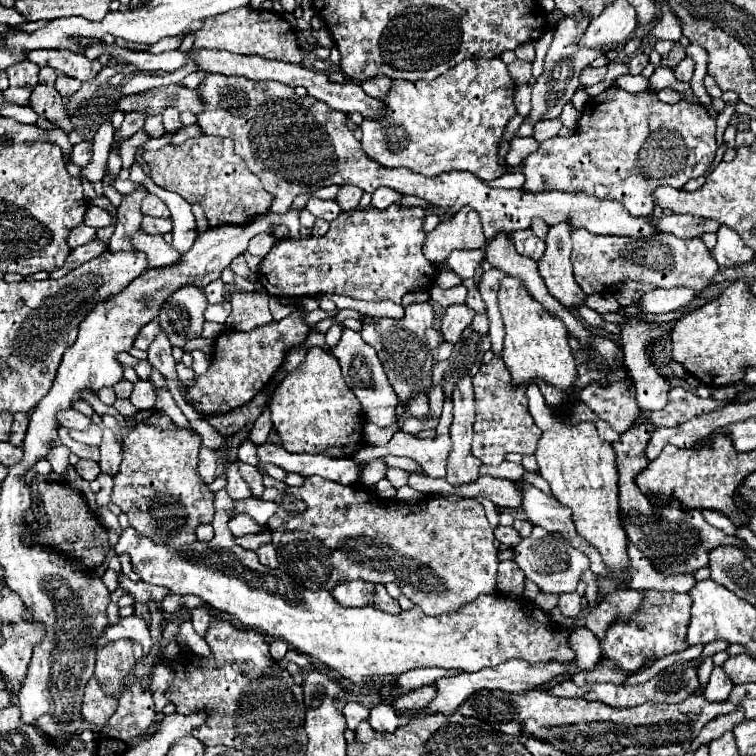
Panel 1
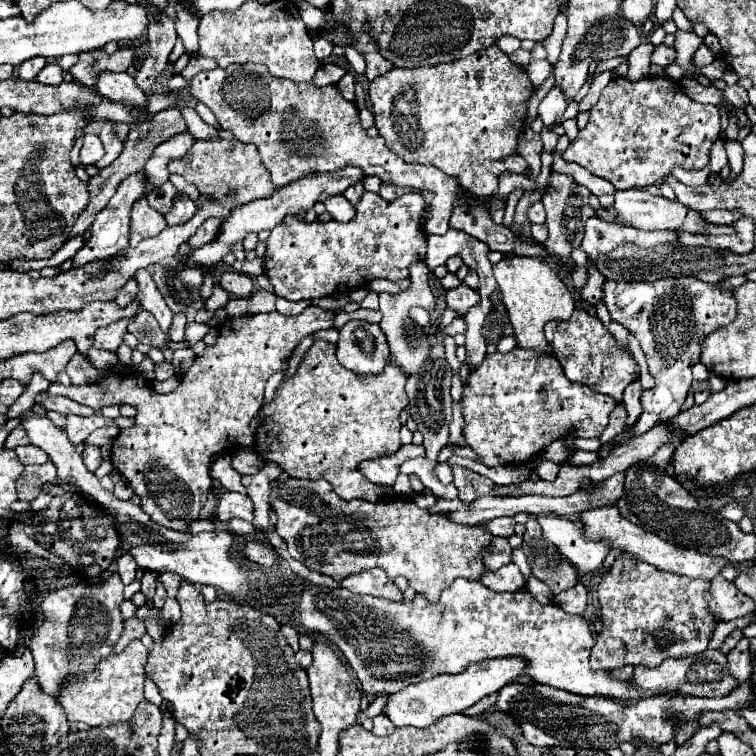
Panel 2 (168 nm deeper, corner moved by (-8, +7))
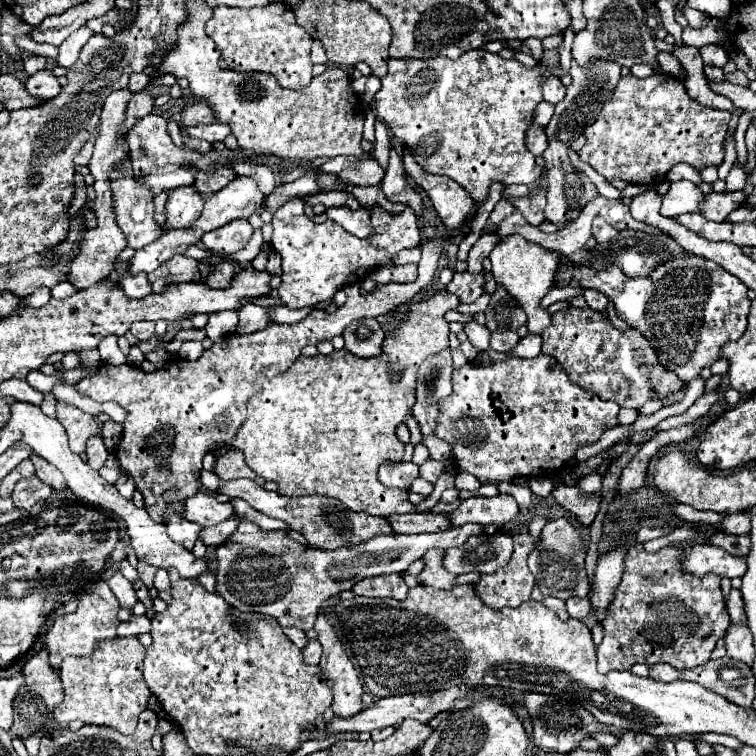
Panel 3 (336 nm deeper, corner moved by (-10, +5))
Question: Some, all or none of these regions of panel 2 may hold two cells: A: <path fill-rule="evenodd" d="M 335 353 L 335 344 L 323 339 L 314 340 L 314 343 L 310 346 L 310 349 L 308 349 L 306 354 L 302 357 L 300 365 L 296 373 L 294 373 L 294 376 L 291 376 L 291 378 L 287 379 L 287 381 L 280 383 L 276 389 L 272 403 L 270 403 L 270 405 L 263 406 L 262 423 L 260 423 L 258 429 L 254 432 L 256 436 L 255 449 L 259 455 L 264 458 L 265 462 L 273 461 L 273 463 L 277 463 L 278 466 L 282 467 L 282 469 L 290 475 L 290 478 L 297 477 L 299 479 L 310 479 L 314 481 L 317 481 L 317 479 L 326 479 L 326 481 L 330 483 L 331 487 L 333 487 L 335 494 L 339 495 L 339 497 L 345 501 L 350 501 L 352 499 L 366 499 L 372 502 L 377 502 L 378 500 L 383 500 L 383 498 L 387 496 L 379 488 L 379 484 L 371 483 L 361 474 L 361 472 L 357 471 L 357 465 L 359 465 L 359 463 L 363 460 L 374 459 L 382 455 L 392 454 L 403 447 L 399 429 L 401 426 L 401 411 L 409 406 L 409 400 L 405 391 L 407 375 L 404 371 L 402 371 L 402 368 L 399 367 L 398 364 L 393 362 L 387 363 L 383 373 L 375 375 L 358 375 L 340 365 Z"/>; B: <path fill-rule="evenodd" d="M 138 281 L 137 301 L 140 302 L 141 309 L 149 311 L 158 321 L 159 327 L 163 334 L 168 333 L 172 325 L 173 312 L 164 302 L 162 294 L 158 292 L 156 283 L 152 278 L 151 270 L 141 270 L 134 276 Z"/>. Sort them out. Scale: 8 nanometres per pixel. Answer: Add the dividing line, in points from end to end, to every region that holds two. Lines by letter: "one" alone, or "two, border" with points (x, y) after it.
A: one
B: one

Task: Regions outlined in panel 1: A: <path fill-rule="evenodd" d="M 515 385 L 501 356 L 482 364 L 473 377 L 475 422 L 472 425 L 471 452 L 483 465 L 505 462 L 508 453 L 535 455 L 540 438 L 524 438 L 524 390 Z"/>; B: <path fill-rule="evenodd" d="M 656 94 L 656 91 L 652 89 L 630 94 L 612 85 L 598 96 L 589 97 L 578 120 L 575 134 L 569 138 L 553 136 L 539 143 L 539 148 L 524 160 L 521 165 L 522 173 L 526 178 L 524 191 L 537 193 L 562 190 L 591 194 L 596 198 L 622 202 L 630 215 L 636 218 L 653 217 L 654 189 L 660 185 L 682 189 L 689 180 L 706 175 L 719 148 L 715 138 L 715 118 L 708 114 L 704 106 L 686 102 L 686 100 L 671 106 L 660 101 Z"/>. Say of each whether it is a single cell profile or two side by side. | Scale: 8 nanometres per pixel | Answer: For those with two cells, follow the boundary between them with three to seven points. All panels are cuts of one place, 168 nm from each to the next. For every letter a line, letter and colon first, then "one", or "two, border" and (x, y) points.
A: one
B: one

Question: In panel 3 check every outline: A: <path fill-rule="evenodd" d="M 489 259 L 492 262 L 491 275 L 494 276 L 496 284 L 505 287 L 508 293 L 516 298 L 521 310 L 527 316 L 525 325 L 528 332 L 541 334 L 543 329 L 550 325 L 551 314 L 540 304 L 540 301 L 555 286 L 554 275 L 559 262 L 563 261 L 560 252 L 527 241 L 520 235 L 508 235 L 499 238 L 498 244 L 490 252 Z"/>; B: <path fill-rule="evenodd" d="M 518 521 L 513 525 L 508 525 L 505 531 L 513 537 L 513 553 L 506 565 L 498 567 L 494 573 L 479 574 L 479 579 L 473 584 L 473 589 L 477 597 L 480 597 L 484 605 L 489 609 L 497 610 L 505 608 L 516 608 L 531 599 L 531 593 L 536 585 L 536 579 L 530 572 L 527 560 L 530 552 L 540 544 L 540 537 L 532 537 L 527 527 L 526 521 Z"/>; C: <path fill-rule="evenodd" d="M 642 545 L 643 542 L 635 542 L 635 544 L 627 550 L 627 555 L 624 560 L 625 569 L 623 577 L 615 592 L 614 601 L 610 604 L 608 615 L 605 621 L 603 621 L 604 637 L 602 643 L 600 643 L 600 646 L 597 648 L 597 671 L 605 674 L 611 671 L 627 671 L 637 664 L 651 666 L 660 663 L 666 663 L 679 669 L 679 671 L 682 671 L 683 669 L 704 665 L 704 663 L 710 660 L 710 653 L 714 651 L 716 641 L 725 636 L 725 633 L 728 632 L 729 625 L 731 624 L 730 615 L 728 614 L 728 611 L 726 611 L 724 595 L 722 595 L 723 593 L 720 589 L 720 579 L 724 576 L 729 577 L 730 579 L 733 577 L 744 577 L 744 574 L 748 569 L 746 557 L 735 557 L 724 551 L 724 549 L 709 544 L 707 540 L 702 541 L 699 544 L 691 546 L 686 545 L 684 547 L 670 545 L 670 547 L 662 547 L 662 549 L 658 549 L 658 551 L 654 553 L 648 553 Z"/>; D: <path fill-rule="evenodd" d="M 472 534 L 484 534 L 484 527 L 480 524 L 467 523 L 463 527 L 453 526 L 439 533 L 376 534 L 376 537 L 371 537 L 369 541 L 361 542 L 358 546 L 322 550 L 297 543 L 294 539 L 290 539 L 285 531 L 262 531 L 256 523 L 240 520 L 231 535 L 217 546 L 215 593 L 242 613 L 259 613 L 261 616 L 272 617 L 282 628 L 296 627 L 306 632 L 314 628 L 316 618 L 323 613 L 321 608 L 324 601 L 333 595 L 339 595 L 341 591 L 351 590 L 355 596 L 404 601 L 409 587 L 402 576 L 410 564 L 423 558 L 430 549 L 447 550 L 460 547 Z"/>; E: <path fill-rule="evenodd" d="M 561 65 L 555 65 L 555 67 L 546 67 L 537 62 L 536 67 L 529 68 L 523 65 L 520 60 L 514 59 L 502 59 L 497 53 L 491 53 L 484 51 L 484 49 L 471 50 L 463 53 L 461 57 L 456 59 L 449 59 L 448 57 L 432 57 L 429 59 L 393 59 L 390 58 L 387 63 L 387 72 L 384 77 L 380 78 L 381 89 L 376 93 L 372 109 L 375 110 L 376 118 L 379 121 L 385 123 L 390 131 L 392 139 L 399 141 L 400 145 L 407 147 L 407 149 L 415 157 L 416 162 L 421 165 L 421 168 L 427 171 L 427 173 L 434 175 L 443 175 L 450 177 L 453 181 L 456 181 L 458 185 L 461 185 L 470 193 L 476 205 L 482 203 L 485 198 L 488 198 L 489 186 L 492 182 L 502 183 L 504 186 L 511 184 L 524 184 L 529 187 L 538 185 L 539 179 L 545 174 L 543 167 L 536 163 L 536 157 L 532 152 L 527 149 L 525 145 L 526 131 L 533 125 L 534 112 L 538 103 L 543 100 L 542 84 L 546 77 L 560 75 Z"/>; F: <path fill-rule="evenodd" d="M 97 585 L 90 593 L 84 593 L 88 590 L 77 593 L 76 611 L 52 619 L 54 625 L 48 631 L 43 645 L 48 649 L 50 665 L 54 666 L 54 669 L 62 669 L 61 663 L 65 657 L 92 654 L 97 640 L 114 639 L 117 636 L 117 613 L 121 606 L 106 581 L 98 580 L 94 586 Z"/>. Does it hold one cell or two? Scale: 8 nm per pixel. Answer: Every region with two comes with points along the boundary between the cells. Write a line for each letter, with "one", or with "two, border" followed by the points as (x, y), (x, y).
A: one
B: one
C: two, border (683, 547), (682, 565), (688, 572), (696, 575), (713, 572), (720, 578)
D: two, border (402, 574), (392, 572), (361, 578), (351, 589)
E: one
F: one

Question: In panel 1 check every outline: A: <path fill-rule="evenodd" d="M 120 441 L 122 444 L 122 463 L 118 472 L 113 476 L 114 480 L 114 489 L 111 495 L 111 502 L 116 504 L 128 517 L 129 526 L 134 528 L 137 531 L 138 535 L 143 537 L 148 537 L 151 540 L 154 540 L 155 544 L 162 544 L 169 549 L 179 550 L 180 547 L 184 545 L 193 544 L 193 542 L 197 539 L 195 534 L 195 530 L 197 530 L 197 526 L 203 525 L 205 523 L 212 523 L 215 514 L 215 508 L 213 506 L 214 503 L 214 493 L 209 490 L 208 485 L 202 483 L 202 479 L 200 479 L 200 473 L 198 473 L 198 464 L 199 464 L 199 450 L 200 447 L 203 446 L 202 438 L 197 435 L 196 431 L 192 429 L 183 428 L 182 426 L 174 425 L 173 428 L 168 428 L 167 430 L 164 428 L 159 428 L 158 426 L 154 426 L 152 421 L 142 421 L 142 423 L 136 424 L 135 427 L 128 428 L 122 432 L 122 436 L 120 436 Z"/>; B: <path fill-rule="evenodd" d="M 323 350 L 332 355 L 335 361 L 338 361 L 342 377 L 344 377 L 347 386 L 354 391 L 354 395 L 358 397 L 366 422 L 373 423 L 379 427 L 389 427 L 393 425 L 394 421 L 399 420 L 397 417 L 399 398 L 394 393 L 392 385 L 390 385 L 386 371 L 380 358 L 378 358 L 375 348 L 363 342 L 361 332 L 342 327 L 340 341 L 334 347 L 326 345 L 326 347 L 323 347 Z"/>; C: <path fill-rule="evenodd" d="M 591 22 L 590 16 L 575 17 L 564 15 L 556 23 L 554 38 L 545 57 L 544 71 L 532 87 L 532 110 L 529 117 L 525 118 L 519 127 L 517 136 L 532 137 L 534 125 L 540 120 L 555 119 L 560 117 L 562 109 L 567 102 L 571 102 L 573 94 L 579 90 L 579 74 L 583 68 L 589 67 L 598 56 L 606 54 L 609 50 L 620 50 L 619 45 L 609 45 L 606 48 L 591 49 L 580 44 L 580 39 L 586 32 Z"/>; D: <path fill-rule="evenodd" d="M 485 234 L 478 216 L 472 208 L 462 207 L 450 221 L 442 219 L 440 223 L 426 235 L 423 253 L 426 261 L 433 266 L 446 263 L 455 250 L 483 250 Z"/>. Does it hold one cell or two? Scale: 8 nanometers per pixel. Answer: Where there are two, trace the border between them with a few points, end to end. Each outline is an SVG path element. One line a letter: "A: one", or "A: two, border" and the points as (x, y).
A: one
B: one
C: one
D: one

